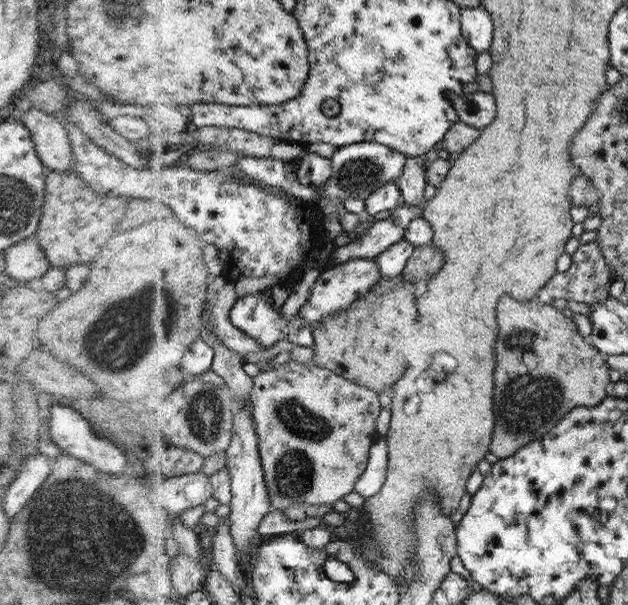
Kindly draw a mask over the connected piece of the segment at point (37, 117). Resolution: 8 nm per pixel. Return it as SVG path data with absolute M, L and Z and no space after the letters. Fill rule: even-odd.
M30 107L19 119L30 132L46 175L53 171L73 170L74 158L67 129L56 114Z

